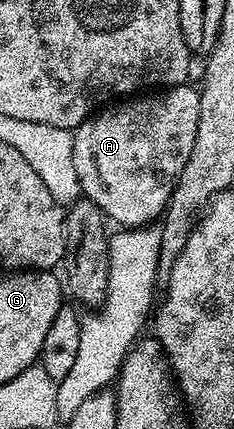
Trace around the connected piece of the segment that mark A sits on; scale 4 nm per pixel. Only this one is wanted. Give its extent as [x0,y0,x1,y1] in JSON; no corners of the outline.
[73,83,201,229]

